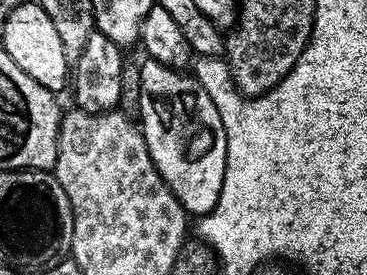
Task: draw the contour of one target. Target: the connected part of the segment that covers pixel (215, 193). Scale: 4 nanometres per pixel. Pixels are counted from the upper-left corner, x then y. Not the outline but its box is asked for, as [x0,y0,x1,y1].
[139,58,226,217]

